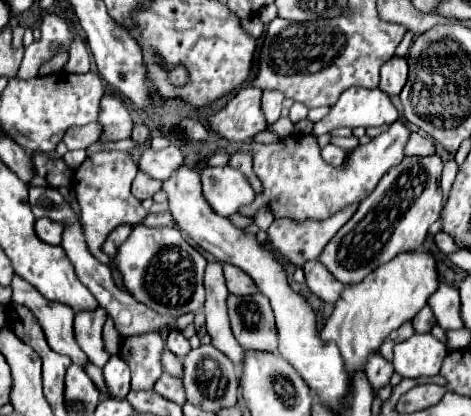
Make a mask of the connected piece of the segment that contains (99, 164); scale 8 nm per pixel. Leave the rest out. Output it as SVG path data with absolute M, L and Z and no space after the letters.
M98 151L86 157L86 161L80 165L78 181L73 181L73 189L76 191L76 199L80 206L79 220L82 225L86 243L96 253L96 259L104 263L104 257L108 257L102 251L102 245L110 231L114 231L118 225L128 225L130 217L142 217L142 203L130 193L130 185L138 173L138 165L132 161L128 153L122 151Z

